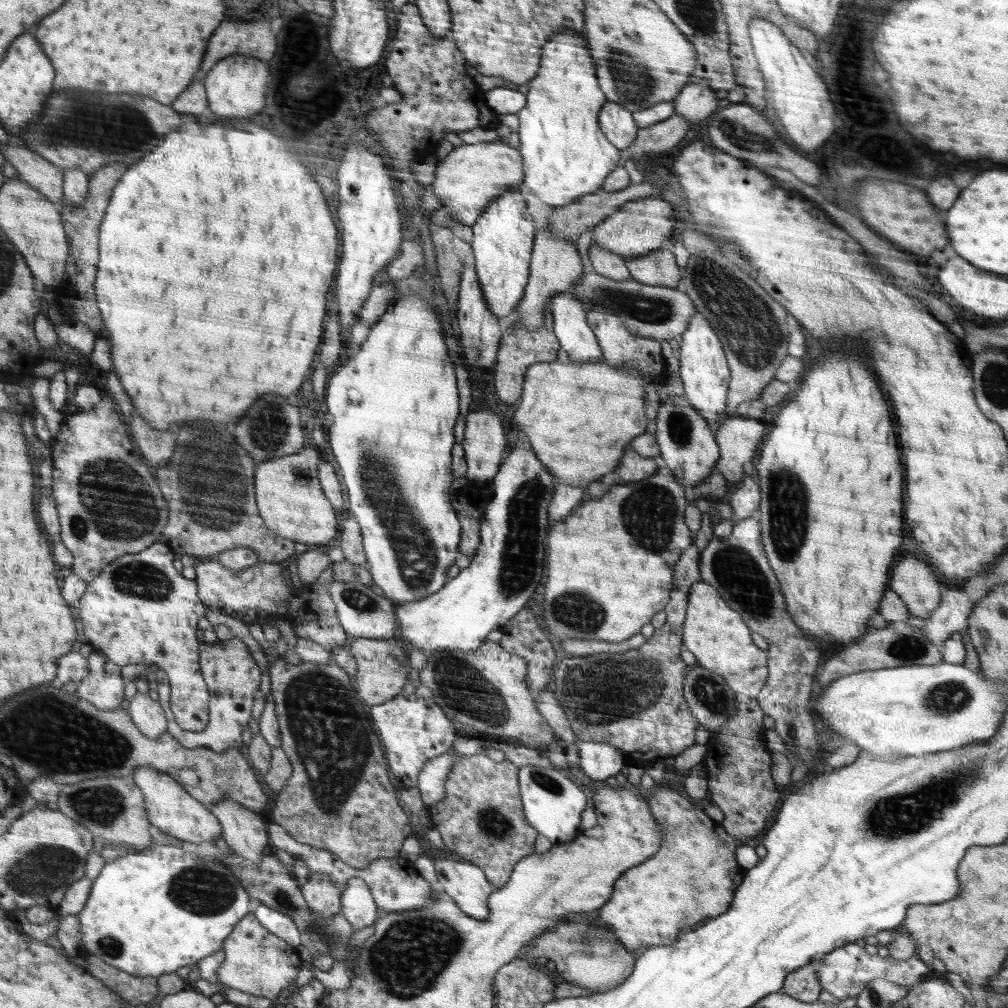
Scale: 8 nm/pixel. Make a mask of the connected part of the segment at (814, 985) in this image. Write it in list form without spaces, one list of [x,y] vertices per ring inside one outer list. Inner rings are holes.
[[[817,961],[810,962],[806,966],[793,970],[786,975],[782,994],[802,1002],[814,1002],[820,1000],[822,992],[817,977]]]

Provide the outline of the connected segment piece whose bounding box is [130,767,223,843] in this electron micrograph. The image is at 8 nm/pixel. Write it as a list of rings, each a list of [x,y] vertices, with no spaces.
[[[140,767],[130,776],[135,780],[136,786],[144,792],[147,798],[148,818],[151,823],[166,834],[180,840],[204,843],[204,840],[214,840],[223,834],[219,819],[215,814],[210,814],[206,806],[200,804],[199,799],[192,796],[187,787],[171,778],[164,772],[148,767]]]

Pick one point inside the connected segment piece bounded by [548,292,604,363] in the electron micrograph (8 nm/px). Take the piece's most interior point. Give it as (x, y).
(575, 333)

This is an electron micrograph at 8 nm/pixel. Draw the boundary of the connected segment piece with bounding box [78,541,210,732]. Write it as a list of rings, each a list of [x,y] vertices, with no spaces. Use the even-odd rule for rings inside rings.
[[[157,542],[136,554],[126,554],[111,562],[94,580],[87,583],[85,593],[80,598],[78,612],[84,625],[84,636],[94,650],[104,653],[114,664],[120,667],[126,664],[156,665],[164,670],[170,679],[171,710],[175,722],[183,730],[201,732],[210,724],[210,690],[204,684],[198,666],[197,624],[200,618],[206,618],[206,608],[201,598],[196,596],[196,583],[186,580],[172,566],[174,554],[165,542]]]

